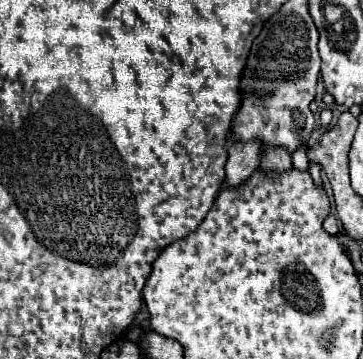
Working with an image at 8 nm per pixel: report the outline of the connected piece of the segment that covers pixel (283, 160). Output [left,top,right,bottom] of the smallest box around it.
[261,149,291,173]

